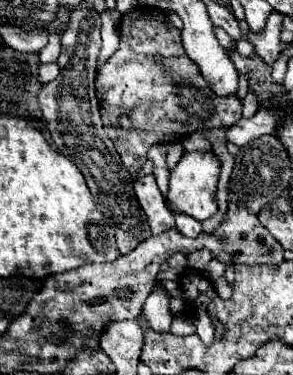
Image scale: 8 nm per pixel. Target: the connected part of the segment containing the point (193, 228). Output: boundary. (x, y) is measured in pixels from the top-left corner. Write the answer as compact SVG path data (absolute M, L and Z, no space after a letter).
M177 214L177 230L179 230L183 236L197 238L199 232L201 232L201 222L195 220L195 218L191 218L191 216Z

